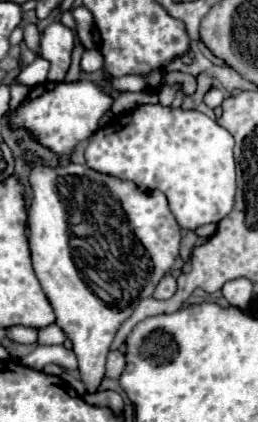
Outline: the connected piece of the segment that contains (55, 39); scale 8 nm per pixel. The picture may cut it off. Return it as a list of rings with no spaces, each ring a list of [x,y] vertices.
[[[51,23],[41,35],[41,57],[51,63],[49,81],[63,81],[73,51],[73,31],[63,23]]]

